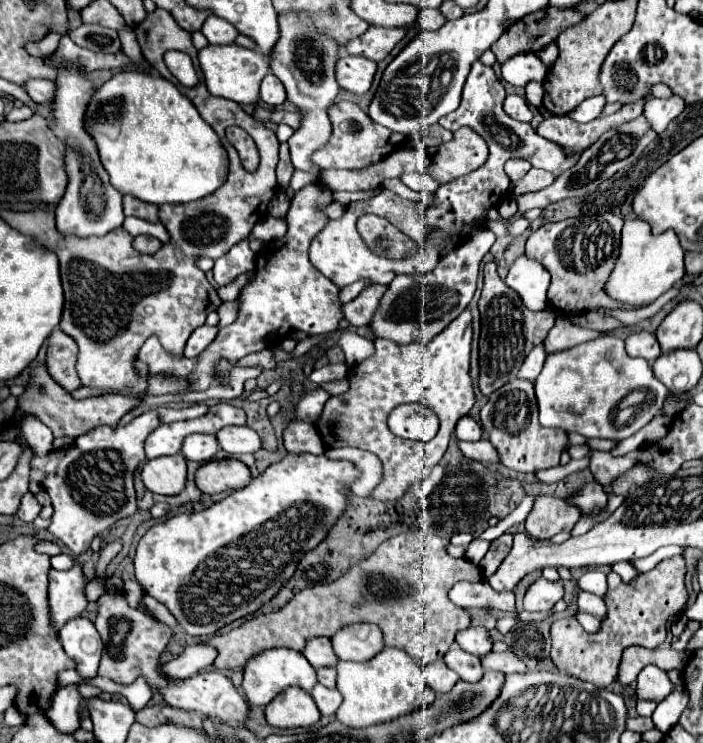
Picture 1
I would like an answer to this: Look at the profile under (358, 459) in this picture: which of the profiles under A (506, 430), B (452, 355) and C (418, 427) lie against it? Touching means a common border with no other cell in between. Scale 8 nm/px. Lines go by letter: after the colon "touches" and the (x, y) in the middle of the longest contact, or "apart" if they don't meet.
A: apart
B: touches (367, 451)
C: apart

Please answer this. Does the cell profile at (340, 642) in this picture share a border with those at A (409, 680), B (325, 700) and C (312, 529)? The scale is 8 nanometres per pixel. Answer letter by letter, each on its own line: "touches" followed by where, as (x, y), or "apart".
A: touches (364, 661)
B: apart
C: apart

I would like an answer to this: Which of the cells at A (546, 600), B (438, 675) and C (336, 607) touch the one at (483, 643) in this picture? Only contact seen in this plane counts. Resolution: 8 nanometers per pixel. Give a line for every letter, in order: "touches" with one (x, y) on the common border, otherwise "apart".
A: apart
B: apart
C: touches (458, 631)

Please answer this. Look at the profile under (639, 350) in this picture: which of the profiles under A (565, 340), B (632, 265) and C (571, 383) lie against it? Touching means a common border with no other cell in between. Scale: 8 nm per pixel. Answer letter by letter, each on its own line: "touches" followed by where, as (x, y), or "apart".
A: apart
B: apart
C: touches (633, 356)

